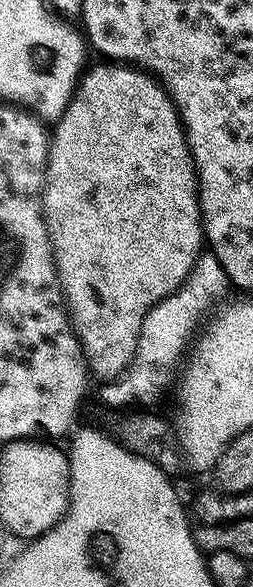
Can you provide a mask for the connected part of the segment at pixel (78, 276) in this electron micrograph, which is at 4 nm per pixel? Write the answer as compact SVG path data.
M99 61L94 65L88 66L83 72L82 79L79 80L79 85L75 89L74 95L71 96L69 105L65 109L65 113L57 120L53 127L53 134L49 139L49 150L47 152L47 173L43 176L43 220L47 222L47 228L49 229L49 241L53 245L53 257L55 258L55 268L59 274L59 280L63 286L63 298L67 301L67 311L71 315L71 326L75 329L75 335L79 339L79 344L83 347L83 352L87 358L87 365L92 376L95 375L99 378L99 381L110 381L118 379L124 371L127 370L128 365L131 364L132 357L135 356L135 350L137 349L137 341L139 340L139 334L141 333L141 325L145 321L145 317L149 313L149 309L153 305L157 305L167 295L171 295L178 287L183 286L183 283L187 280L187 276L190 275L193 265L198 261L201 252L205 247L205 236L203 233L203 215L199 211L199 177L195 174L195 162L191 156L191 150L187 144L187 134L183 132L183 123L179 119L179 111L175 107L175 102L169 97L169 93L164 89L163 84L155 78L154 75L134 66L118 61Z

